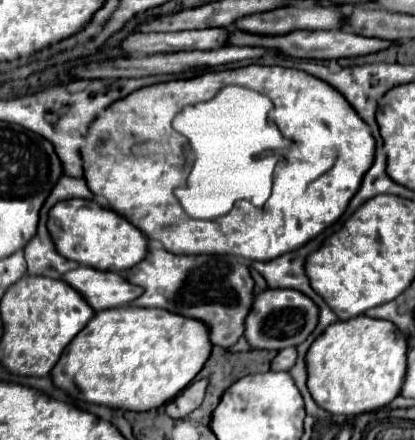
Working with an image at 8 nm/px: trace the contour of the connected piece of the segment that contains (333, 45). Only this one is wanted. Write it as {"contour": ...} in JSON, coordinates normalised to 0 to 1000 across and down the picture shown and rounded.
{"contour":[[[573,66],[559,70],[554,80],[554,102],[622,102],[622,107],[651,107],[651,111],[670,111],[684,125],[699,130],[718,130],[718,134],[819,134],[819,130],[877,130],[877,125],[896,125],[911,116],[925,116],[930,107],[940,107],[940,93],[920,93],[920,89],[901,89],[901,84],[863,84],[843,70],[814,66],[814,70],[708,70],[680,84],[622,84],[622,80],[602,80],[602,75],[583,75]]]}

